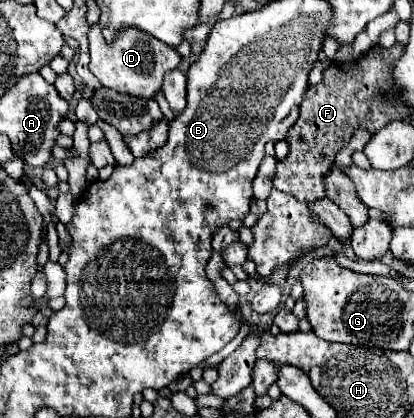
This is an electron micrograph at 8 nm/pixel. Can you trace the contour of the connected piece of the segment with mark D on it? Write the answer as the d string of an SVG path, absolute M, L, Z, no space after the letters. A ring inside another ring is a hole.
M92 24L88 30L88 40L90 40L90 70L92 74L100 80L102 86L112 88L122 94L132 94L138 98L152 98L156 90L160 90L164 74L178 68L180 64L180 54L176 48L160 42L158 38L152 38L150 34L144 34L142 30L122 30L116 34L112 44L108 44L102 36L102 30L98 24Z

